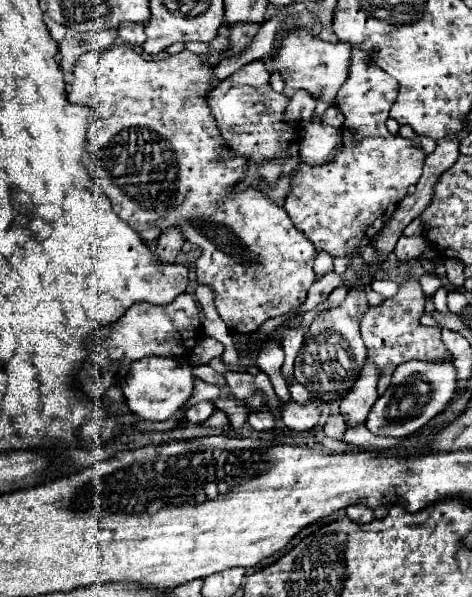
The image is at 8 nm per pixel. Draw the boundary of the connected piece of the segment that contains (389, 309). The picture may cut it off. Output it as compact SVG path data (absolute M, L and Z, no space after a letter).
M408 280L400 284L400 290L396 296L386 298L380 306L370 306L368 312L362 318L360 332L362 340L368 348L368 360L380 368L380 380L378 380L378 394L384 394L384 390L390 386L390 376L396 370L396 366L408 362L408 360L442 360L452 358L446 346L440 340L440 328L430 328L420 324L420 316L424 314L426 296L418 284L418 280Z

